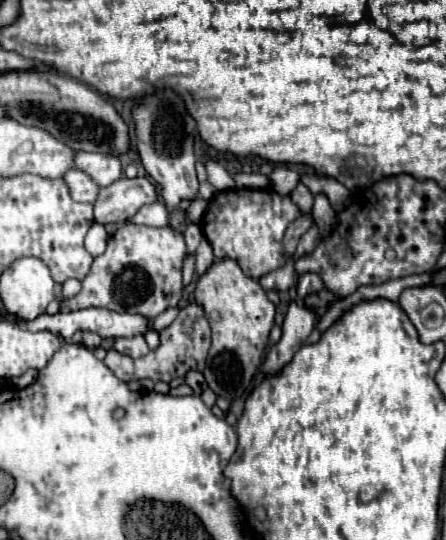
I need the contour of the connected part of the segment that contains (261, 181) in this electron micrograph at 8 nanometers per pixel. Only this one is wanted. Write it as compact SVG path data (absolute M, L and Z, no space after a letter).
M235 173L233 179L237 181L237 187L249 187L249 189L267 189L271 187L271 179L261 173Z

